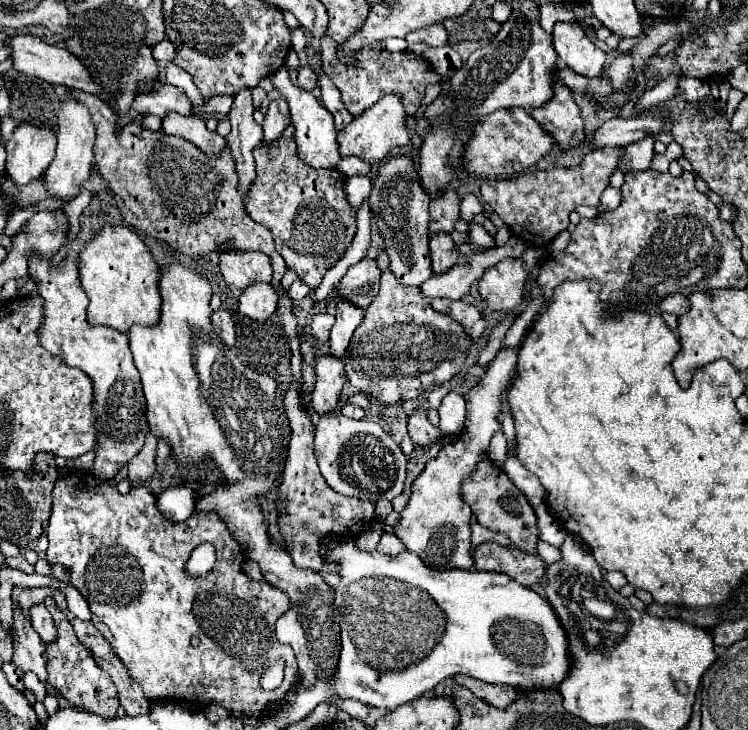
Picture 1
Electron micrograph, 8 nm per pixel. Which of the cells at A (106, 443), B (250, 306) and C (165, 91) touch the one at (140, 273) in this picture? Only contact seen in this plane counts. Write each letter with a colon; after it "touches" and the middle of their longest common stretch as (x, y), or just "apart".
A: touches (88, 305)
B: apart
C: apart

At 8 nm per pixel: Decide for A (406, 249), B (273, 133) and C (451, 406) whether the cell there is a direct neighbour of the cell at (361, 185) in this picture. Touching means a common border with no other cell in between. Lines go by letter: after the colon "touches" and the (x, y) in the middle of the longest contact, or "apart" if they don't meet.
A: touches (371, 188)
B: apart
C: apart

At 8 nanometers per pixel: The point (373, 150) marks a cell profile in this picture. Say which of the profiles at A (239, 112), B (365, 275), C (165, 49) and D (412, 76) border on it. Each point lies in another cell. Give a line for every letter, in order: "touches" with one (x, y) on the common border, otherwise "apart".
A: apart
B: apart
C: apart
D: touches (379, 100)

